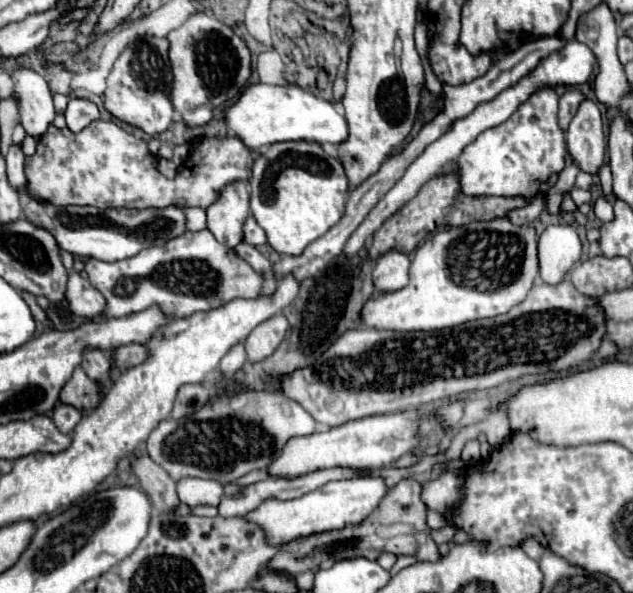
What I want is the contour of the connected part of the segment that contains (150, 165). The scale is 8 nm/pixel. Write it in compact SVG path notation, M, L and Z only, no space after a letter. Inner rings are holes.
M93 121L83 131L71 133L67 127L57 129L49 125L49 129L41 135L37 143L35 155L25 159L25 177L27 177L27 193L31 199L43 199L55 205L95 205L95 207L209 207L215 201L215 195L231 181L251 177L251 165L257 159L239 137L223 137L223 139L203 139L193 153L189 155L187 163L179 171L175 179L167 179L157 171L157 159L147 149L147 143L135 139L125 129L121 129L113 121Z

